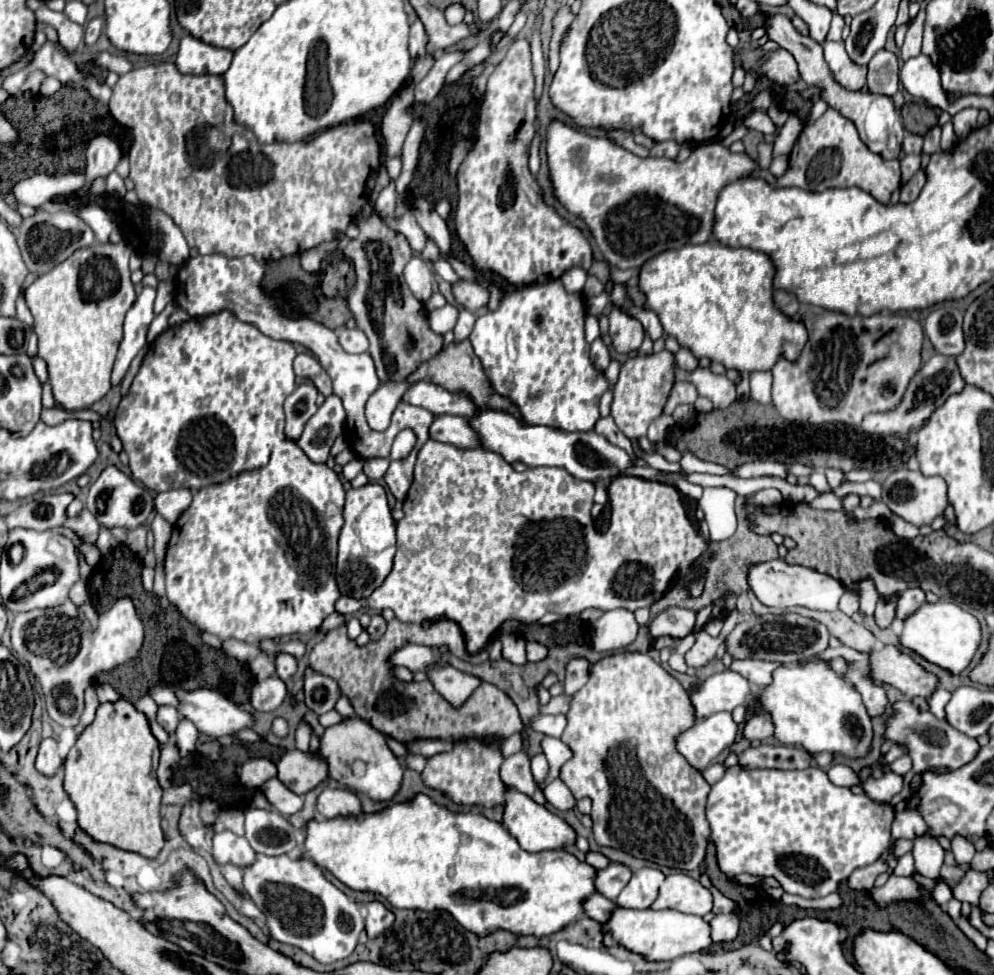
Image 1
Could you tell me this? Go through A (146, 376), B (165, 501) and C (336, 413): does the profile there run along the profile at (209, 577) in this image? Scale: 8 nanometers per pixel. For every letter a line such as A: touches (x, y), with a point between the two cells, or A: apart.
A: touches (243, 471)
B: touches (185, 509)
C: touches (306, 454)

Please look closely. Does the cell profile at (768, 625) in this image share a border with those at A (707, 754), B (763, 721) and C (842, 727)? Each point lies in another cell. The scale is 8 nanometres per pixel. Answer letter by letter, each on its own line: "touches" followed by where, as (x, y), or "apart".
A: apart
B: apart
C: touches (793, 664)

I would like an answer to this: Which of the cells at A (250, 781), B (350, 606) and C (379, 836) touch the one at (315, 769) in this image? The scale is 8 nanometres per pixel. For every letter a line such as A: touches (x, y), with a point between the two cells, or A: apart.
A: touches (276, 769)
B: apart
C: apart

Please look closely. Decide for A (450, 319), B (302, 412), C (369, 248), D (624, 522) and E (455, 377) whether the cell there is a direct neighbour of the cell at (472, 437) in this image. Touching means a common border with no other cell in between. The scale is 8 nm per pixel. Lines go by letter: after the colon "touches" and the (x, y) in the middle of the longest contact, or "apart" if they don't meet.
A: apart
B: apart
C: apart
D: touches (454, 445)
E: apart

